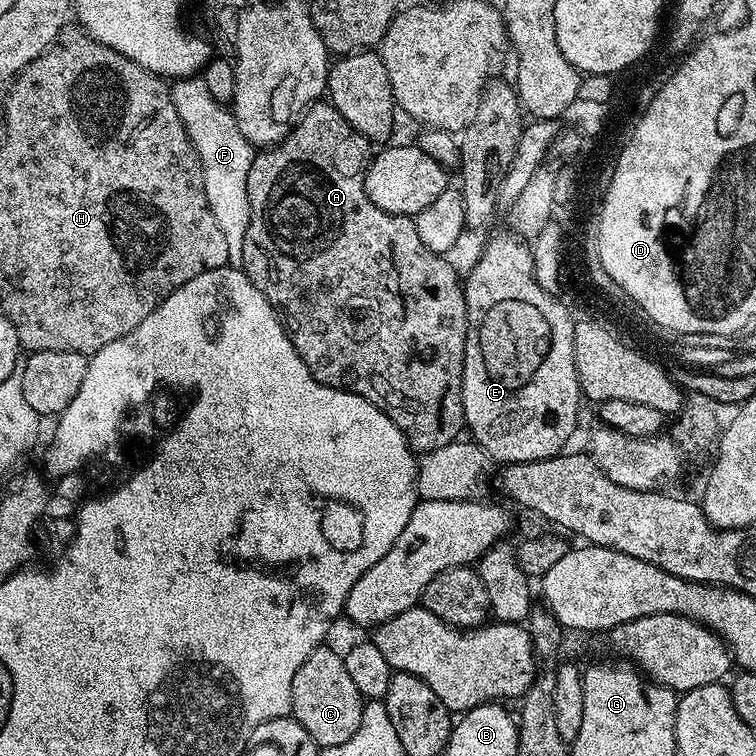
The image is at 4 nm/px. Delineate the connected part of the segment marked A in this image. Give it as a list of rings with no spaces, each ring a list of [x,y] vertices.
[[[331,102],[312,104],[296,122],[292,133],[279,144],[265,147],[252,157],[250,178],[246,178],[246,190],[250,194],[250,226],[246,226],[246,242],[242,242],[242,270],[266,294],[270,306],[275,308],[280,323],[288,337],[292,339],[294,350],[306,362],[310,374],[318,382],[331,388],[345,388],[365,396],[369,402],[376,404],[402,430],[408,440],[408,447],[417,453],[433,452],[442,446],[453,443],[456,436],[465,427],[462,410],[462,366],[464,365],[464,338],[466,336],[466,302],[464,301],[464,285],[461,277],[456,277],[456,268],[441,253],[426,250],[422,238],[418,238],[418,230],[413,217],[390,214],[386,210],[378,210],[374,202],[366,194],[364,175],[370,159],[370,141],[338,110]]]

